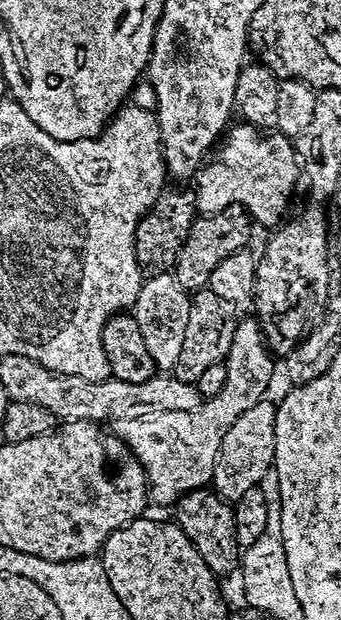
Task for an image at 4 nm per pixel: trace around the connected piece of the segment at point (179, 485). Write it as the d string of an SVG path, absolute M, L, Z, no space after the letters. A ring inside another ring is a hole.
M242 317L237 320L229 358L242 360L238 367L228 366L227 380L220 393L207 398L196 410L162 412L147 419L120 420L113 424L113 433L126 443L142 466L148 495L153 502L155 499L158 503L173 505L189 491L203 490L213 480L224 433L236 425L236 417L252 409L252 405L259 403L267 394L276 359L266 346L266 338L258 327L257 318Z

